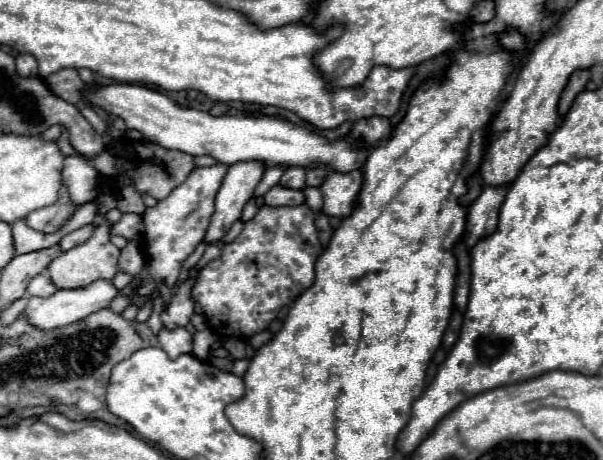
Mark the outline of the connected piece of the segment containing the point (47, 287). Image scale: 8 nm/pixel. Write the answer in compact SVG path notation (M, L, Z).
M40 273L36 275L30 283L28 283L28 289L26 293L32 295L32 297L52 297L56 293L56 285L50 281L50 277L46 273Z

